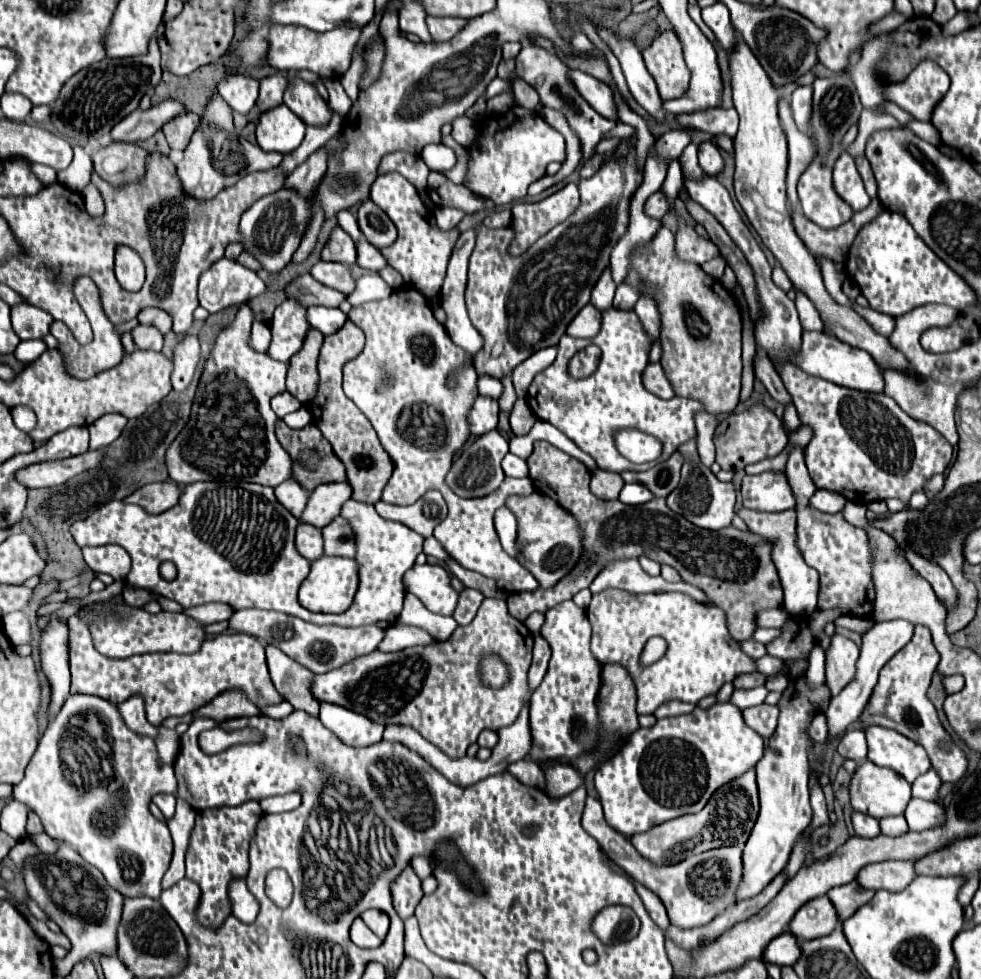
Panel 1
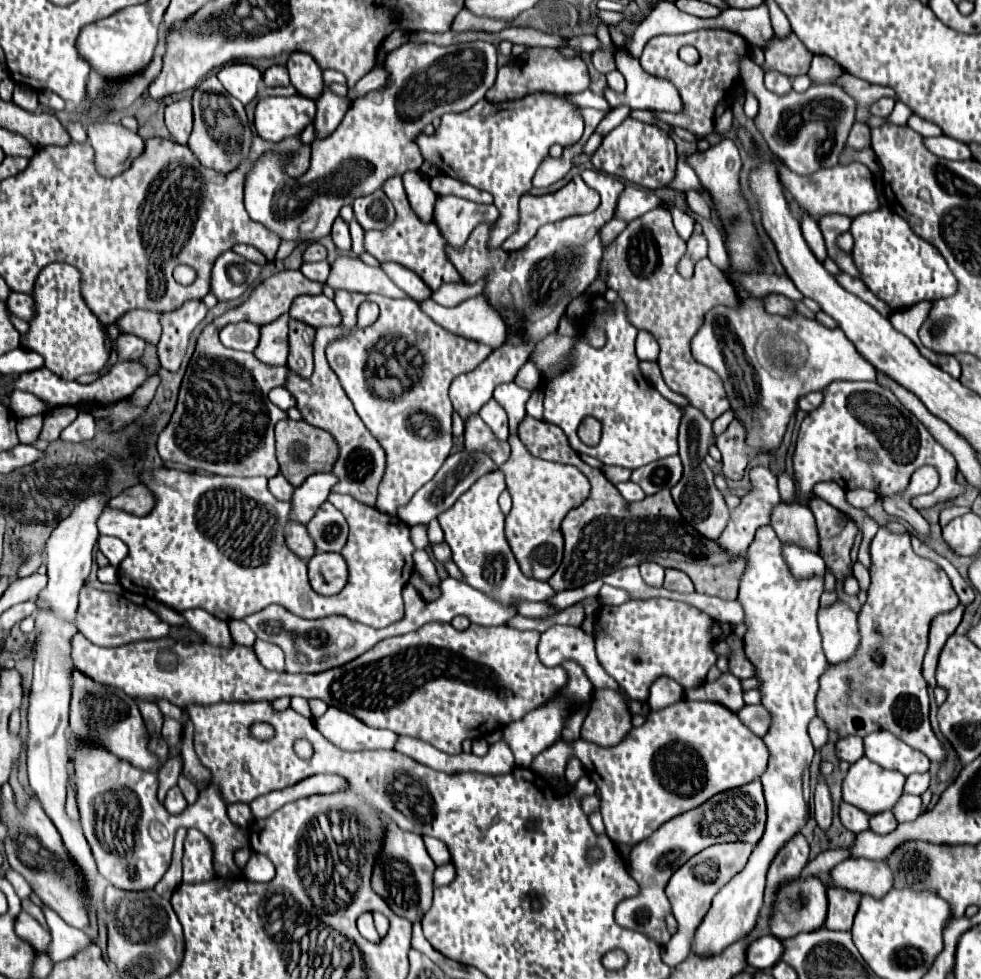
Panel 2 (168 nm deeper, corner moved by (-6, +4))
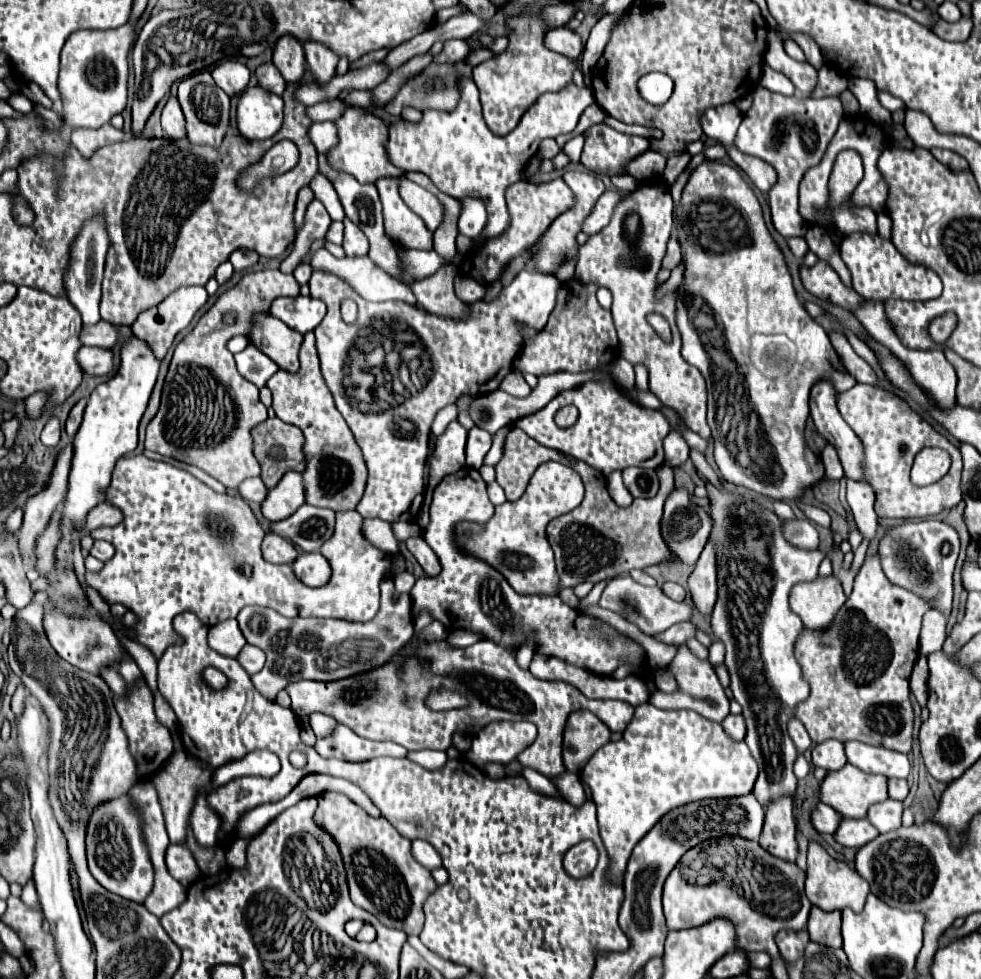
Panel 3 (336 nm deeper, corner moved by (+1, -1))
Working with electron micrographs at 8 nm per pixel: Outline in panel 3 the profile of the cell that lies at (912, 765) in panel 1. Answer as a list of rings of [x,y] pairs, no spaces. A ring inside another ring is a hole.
[[[859,741],[845,743],[847,761],[867,773],[881,773],[885,777],[899,777],[907,779],[911,771],[909,757],[897,751],[889,751],[883,747],[873,747]]]

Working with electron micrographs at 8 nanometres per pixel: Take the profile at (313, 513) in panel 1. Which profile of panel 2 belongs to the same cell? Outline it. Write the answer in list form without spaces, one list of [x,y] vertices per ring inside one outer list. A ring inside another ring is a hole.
[[[316,474],[308,476],[302,486],[296,488],[292,498],[292,520],[306,524],[312,520],[312,514],[324,504],[336,484],[334,474]]]

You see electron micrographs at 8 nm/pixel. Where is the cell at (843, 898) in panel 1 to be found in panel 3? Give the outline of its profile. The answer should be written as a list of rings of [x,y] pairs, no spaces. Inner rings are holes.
[[[813,907],[809,913],[807,923],[809,937],[825,947],[841,947],[841,913],[839,911],[821,911],[819,907]]]

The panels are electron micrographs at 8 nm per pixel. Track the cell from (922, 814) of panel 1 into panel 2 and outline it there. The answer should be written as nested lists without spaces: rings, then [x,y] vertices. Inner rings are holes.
[[[904,794],[898,804],[892,808],[894,816],[898,822],[912,822],[916,820],[916,816],[924,814],[922,810],[922,798],[920,796],[912,796],[912,794]]]

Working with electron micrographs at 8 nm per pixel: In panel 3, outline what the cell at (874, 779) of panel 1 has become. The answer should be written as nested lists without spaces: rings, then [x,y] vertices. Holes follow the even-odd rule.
[[[847,763],[837,771],[829,771],[821,783],[821,803],[833,807],[841,817],[863,819],[867,815],[869,805],[885,799],[887,799],[887,779],[883,775],[865,773],[851,763]]]

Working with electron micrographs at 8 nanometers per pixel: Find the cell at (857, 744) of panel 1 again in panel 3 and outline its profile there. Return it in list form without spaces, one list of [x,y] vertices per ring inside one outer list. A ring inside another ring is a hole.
[[[829,739],[829,741],[823,741],[823,743],[815,745],[813,751],[811,751],[811,763],[815,767],[823,767],[827,771],[841,769],[847,763],[843,743]]]

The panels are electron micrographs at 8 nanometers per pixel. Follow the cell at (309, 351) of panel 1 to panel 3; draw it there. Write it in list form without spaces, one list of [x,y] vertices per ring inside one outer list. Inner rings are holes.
[[[271,315],[253,317],[253,329],[247,335],[251,345],[257,345],[267,357],[271,357],[281,369],[295,373],[299,369],[299,347],[303,341],[301,333],[285,327]]]

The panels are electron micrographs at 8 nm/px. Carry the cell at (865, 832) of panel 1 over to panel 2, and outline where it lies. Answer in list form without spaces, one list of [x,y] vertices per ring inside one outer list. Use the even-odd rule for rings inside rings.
[[[842,802],[842,806],[840,806],[840,820],[854,834],[868,830],[868,818],[870,818],[870,814],[866,814],[864,810]]]

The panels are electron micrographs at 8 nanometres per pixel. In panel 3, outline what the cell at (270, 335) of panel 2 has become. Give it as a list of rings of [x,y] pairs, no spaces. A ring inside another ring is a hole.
[[[247,345],[241,353],[235,355],[235,363],[237,363],[237,369],[239,373],[255,383],[257,387],[265,387],[267,379],[279,369],[265,353],[261,353],[257,347],[253,345]]]

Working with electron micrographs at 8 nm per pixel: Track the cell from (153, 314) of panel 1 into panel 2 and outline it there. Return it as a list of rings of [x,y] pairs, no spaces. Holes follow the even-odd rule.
[[[148,310],[126,312],[118,320],[118,326],[122,328],[122,332],[130,332],[148,340],[148,344],[158,344],[160,340],[160,314],[158,312],[148,312]]]

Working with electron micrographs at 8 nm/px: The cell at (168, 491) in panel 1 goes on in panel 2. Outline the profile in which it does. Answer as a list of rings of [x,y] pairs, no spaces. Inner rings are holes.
[[[138,484],[138,486],[124,490],[116,498],[112,498],[110,506],[122,508],[122,510],[132,512],[136,516],[144,516],[148,510],[152,510],[156,506],[156,496],[152,496],[150,488],[146,488],[144,484]]]

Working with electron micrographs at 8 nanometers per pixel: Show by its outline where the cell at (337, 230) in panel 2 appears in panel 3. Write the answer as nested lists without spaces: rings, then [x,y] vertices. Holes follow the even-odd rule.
[[[313,199],[307,205],[305,211],[305,221],[301,231],[297,233],[297,239],[293,243],[293,253],[281,261],[279,271],[281,273],[293,273],[293,269],[303,261],[303,257],[309,253],[309,247],[315,239],[325,239],[325,233],[331,225],[331,217],[327,213],[327,209],[321,205],[319,199]]]

